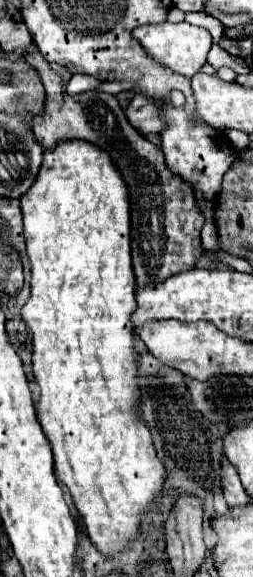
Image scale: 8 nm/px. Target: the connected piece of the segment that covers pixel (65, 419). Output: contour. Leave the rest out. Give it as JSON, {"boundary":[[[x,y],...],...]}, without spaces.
{"boundary":[[[65,139],[59,141],[55,149],[45,151],[41,171],[33,183],[33,187],[21,197],[21,211],[23,211],[23,223],[25,223],[25,241],[27,241],[27,255],[31,261],[31,297],[27,305],[23,307],[23,321],[27,323],[33,339],[33,373],[35,381],[41,389],[39,399],[39,423],[43,427],[45,437],[51,443],[53,449],[53,461],[55,461],[55,473],[57,477],[67,485],[73,503],[83,517],[87,535],[91,543],[103,553],[103,555],[117,555],[127,549],[127,543],[133,541],[139,535],[139,523],[141,517],[147,513],[147,507],[155,501],[157,495],[161,495],[163,481],[165,481],[165,467],[157,459],[151,443],[149,429],[145,423],[137,421],[137,399],[139,399],[139,387],[137,387],[137,373],[133,371],[133,325],[131,325],[131,313],[135,311],[135,273],[131,265],[131,207],[129,207],[129,191],[125,187],[125,179],[121,179],[121,173],[117,171],[113,159],[107,155],[107,151],[95,147],[93,143],[85,143],[83,139]]]}

